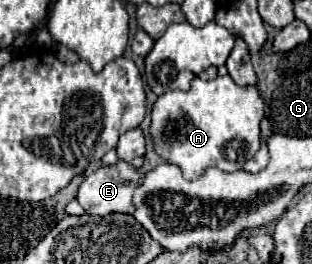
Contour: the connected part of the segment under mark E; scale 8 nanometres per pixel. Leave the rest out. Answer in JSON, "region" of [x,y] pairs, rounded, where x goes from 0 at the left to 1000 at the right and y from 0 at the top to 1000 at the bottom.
{"region":[[[401,610],[375,625],[317,633],[266,678],[247,761],[285,814],[426,807],[426,723],[452,686],[452,648]]]}

